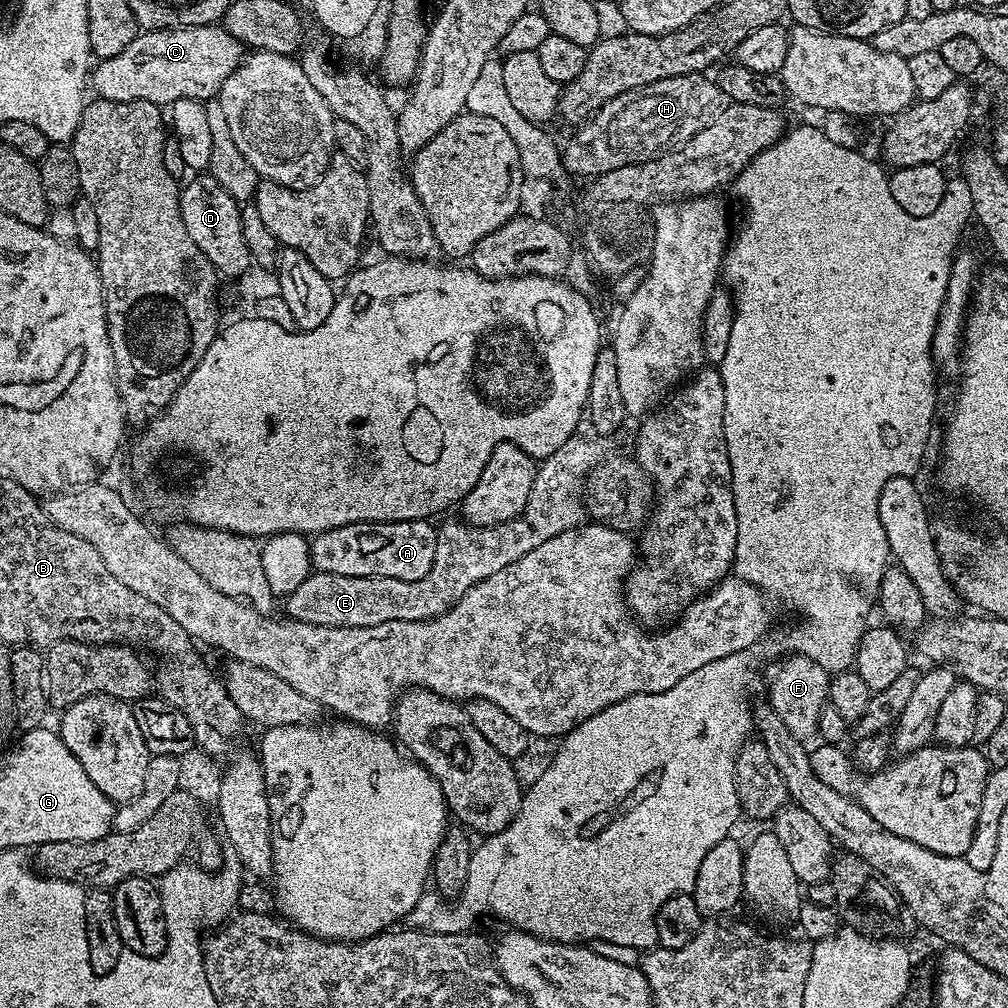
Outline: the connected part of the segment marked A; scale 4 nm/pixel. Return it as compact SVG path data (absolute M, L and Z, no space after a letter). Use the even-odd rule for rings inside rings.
M395 520L394 522L370 522L369 524L347 524L338 526L334 530L317 532L311 537L308 549L312 559L312 567L315 571L326 574L342 574L343 576L381 576L382 578L398 578L399 580L417 580L426 578L430 574L430 566L434 566L434 550L436 549L436 528L428 520Z

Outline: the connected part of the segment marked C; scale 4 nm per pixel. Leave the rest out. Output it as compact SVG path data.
M216 24L144 30L122 54L100 60L97 68L91 69L90 88L99 99L114 102L141 100L161 106L175 105L177 100L207 102L219 97L222 82L234 74L245 55L245 45Z

